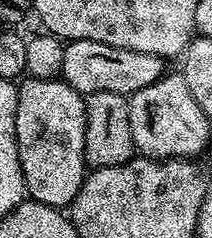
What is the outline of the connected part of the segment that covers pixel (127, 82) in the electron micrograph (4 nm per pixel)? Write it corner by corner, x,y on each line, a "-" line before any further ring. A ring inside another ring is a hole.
69,40
64,45
60,76
71,88
82,94
90,92
113,92
132,97
138,90
158,82
165,75
165,57
142,54
134,50
122,50
93,40

